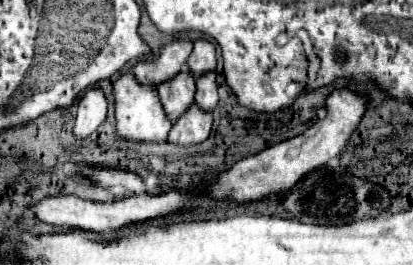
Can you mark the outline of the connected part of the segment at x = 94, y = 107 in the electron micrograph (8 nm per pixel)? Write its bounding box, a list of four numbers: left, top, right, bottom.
[75,89,107,139]

